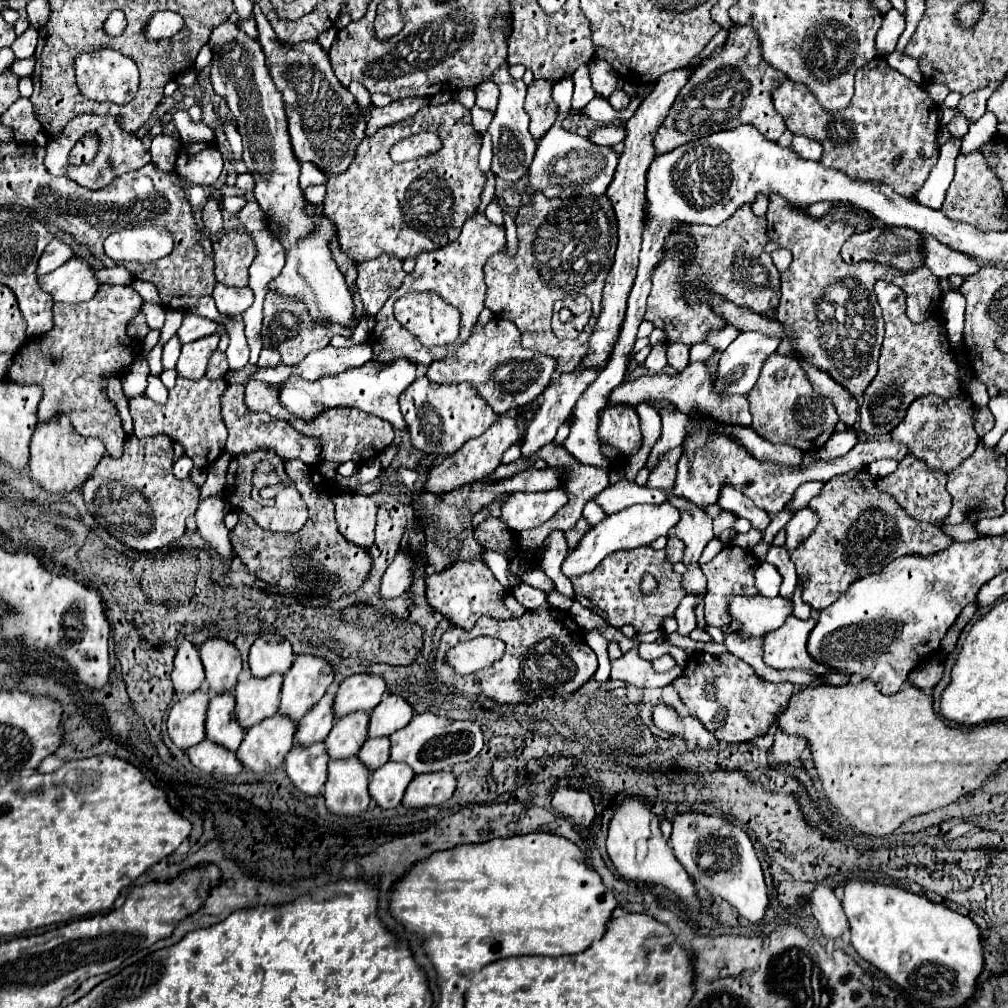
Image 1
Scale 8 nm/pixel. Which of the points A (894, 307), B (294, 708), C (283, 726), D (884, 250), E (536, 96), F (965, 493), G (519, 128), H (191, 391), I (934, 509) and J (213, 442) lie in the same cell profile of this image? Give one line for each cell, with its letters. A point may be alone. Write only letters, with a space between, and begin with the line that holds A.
A
B
C
D
E
F
G
H J
I

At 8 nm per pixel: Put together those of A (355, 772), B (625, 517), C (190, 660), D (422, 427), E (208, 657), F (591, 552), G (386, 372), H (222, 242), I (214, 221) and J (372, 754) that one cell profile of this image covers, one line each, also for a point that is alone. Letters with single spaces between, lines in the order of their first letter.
A
B F
C
D
E
G
H
I
J

